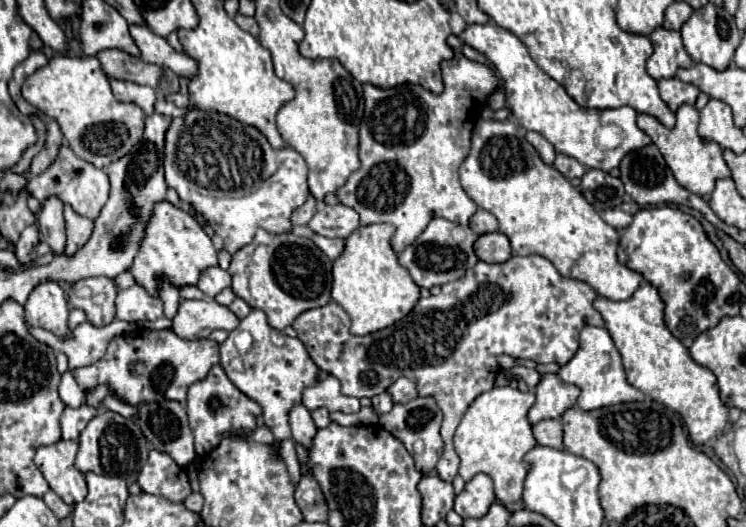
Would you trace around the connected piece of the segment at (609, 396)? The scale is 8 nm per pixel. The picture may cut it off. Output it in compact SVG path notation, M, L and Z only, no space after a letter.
M586 326L580 332L580 348L574 354L572 360L568 360L564 366L560 366L558 376L580 388L580 396L576 400L576 406L582 410L596 410L602 406L612 406L612 404L622 404L622 402L636 402L642 400L644 394L630 386L626 382L626 374L622 368L620 354L608 334L606 328L596 328L596 326Z

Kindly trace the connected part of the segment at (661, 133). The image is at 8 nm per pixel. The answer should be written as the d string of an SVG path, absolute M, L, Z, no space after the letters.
M684 104L682 108L678 108L676 126L672 130L668 130L658 120L654 120L652 116L646 116L646 114L638 114L638 128L644 130L652 138L652 142L658 146L658 150L664 156L668 168L672 170L676 182L680 186L684 186L686 190L690 190L692 194L708 196L714 190L716 180L730 176L730 168L726 166L718 144L714 144L714 142L706 144L700 140L700 136L698 136L698 110L694 106Z

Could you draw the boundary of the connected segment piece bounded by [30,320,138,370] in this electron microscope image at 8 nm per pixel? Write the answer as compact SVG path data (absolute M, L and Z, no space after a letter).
M114 320L106 328L94 328L92 324L82 322L80 326L76 326L72 330L70 336L64 336L64 338L58 338L56 334L52 334L44 328L30 328L30 334L36 340L54 348L56 352L64 352L68 356L70 370L76 370L76 368L98 362L104 356L106 346L114 336L134 332L136 328L138 328L136 324L126 324L122 320Z

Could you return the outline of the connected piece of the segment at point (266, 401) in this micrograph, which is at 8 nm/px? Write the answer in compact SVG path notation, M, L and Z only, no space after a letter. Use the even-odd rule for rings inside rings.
M252 310L244 320L240 320L240 326L228 336L226 342L220 344L220 366L224 368L230 382L248 398L258 402L264 410L264 424L272 430L274 442L272 452L280 454L280 442L290 438L290 424L288 424L288 412L294 404L300 404L302 390L316 384L318 366L310 360L304 344L298 338L290 338L266 322L266 314L262 310ZM236 332L250 332L254 336L254 346L248 354L238 354L234 348L232 336Z

